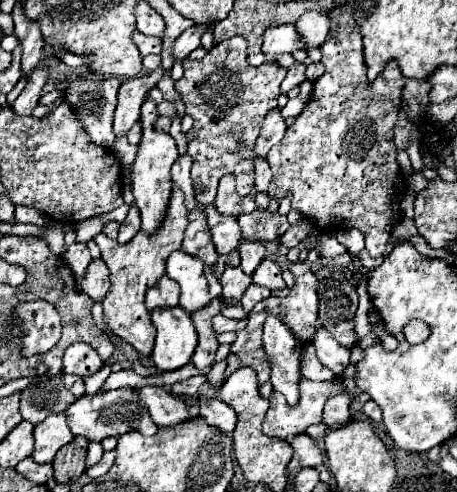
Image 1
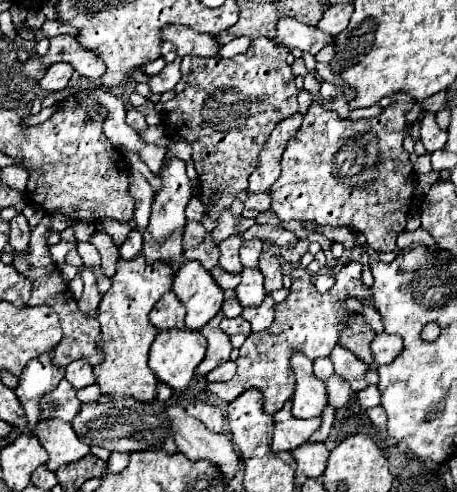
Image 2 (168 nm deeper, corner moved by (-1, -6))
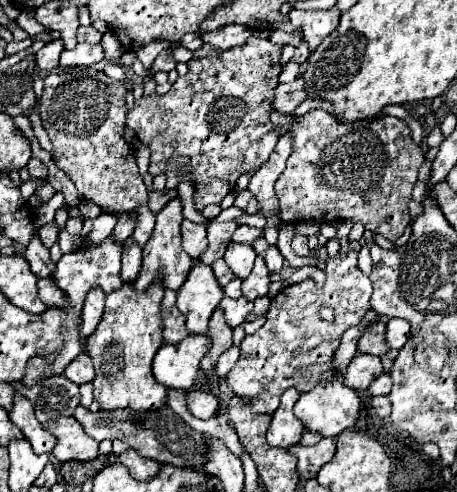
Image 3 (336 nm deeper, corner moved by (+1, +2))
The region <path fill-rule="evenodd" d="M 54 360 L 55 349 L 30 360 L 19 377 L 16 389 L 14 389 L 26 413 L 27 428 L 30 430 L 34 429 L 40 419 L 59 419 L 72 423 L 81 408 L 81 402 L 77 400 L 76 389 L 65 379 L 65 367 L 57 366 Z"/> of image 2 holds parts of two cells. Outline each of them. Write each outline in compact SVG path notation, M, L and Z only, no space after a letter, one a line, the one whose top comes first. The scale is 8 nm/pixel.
M55 349L46 352L33 360L24 368L14 392L20 399L27 417L27 428L33 430L40 421L39 402L60 380L65 379L65 367L57 366Z
M60 380L55 388L42 396L39 402L42 420L59 419L72 423L77 416L81 402L77 400L77 391L68 380Z

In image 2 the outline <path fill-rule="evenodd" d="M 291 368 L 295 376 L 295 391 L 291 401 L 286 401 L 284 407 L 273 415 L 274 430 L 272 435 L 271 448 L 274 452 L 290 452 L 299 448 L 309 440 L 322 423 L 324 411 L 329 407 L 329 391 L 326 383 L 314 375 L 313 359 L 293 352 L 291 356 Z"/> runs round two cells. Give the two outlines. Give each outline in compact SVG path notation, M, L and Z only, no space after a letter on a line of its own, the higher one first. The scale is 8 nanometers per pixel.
M293 352L291 368L295 376L295 391L291 398L291 412L301 419L322 419L329 407L329 391L326 383L314 375L313 359Z
M286 401L284 407L273 415L274 430L271 448L274 452L290 452L309 440L322 423L321 419L301 419L293 416L292 402Z

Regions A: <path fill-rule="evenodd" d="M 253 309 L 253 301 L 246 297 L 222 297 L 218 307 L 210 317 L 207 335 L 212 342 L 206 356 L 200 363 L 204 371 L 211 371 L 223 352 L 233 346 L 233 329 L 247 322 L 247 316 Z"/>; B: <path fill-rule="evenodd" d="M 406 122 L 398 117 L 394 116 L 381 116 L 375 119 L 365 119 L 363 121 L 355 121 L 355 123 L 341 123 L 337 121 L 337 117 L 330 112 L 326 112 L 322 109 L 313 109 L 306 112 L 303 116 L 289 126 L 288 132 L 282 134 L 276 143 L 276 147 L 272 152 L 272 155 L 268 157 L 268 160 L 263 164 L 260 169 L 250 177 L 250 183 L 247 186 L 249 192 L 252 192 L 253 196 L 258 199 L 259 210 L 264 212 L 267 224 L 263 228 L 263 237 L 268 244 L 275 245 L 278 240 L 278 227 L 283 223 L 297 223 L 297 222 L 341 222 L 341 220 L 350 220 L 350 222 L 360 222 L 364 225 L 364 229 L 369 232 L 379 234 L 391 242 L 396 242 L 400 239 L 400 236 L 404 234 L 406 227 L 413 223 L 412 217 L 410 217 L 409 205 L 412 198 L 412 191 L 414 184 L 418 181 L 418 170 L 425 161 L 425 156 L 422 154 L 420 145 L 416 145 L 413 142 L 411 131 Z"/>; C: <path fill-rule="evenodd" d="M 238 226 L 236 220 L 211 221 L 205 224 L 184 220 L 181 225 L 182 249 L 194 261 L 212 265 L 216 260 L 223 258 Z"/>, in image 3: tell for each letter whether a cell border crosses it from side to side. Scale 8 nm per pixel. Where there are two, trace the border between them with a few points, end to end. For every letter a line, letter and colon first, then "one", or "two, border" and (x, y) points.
A: two, border (218, 307), (223, 311), (225, 322), (232, 329)
B: two, border (289, 130), (292, 137), (291, 151), (274, 183), (278, 215), (282, 223)
C: two, border (208, 223), (205, 235), (206, 246), (199, 259)

